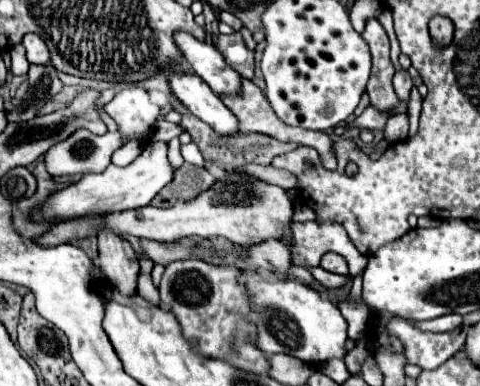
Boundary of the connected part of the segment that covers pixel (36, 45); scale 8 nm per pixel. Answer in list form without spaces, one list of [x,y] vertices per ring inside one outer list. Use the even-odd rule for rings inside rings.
[[[34,33],[24,35],[22,45],[26,47],[26,57],[28,57],[28,61],[30,61],[30,63],[44,65],[44,63],[48,63],[48,61],[50,61],[48,47],[46,47],[46,43],[44,43],[38,35],[34,35]]]

